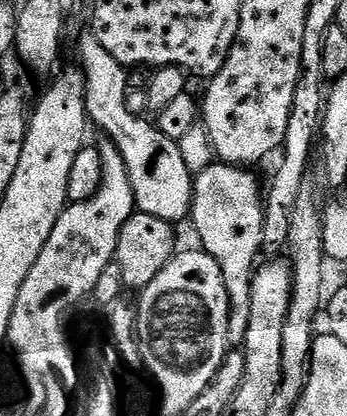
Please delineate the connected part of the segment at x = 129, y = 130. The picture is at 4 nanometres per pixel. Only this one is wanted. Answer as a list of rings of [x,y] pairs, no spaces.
[[[88,38],[81,44],[81,61],[79,67],[85,77],[85,114],[102,128],[104,135],[123,156],[127,164],[127,174],[131,180],[131,190],[135,194],[136,211],[146,212],[170,222],[178,222],[190,215],[193,207],[194,173],[189,171],[187,162],[183,162],[183,154],[178,141],[167,138],[156,123],[148,124],[140,120],[129,109],[125,101],[126,69],[103,46],[99,46],[96,38]]]

